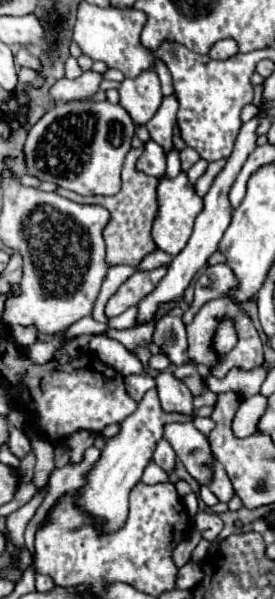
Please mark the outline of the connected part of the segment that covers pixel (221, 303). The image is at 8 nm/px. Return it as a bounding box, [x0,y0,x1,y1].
[187,296,241,364]

